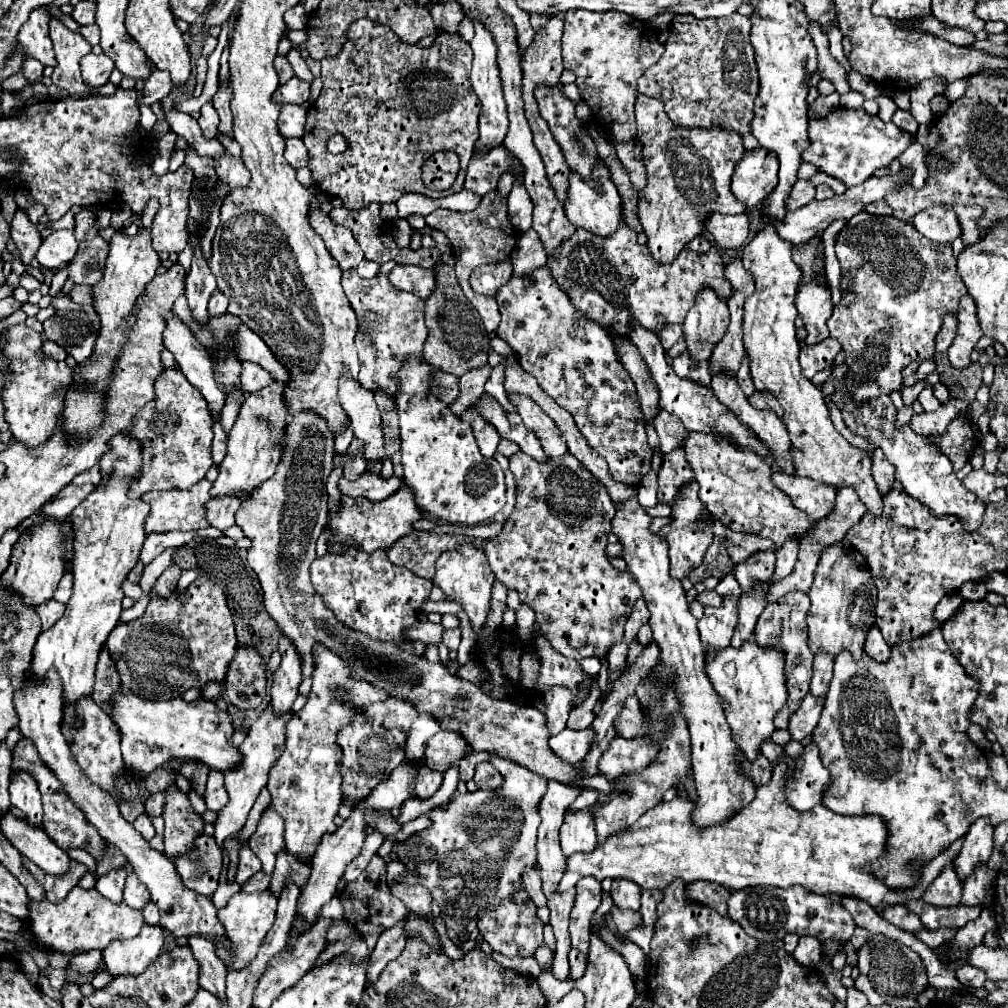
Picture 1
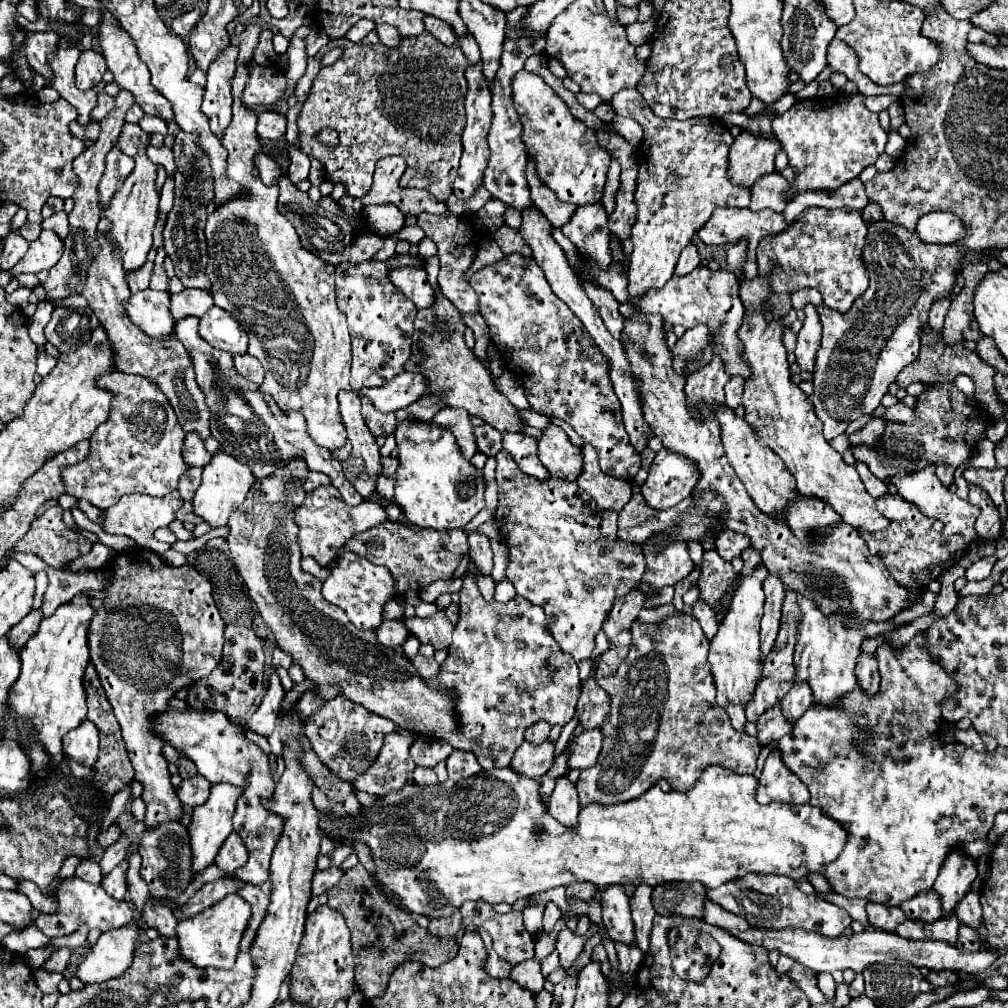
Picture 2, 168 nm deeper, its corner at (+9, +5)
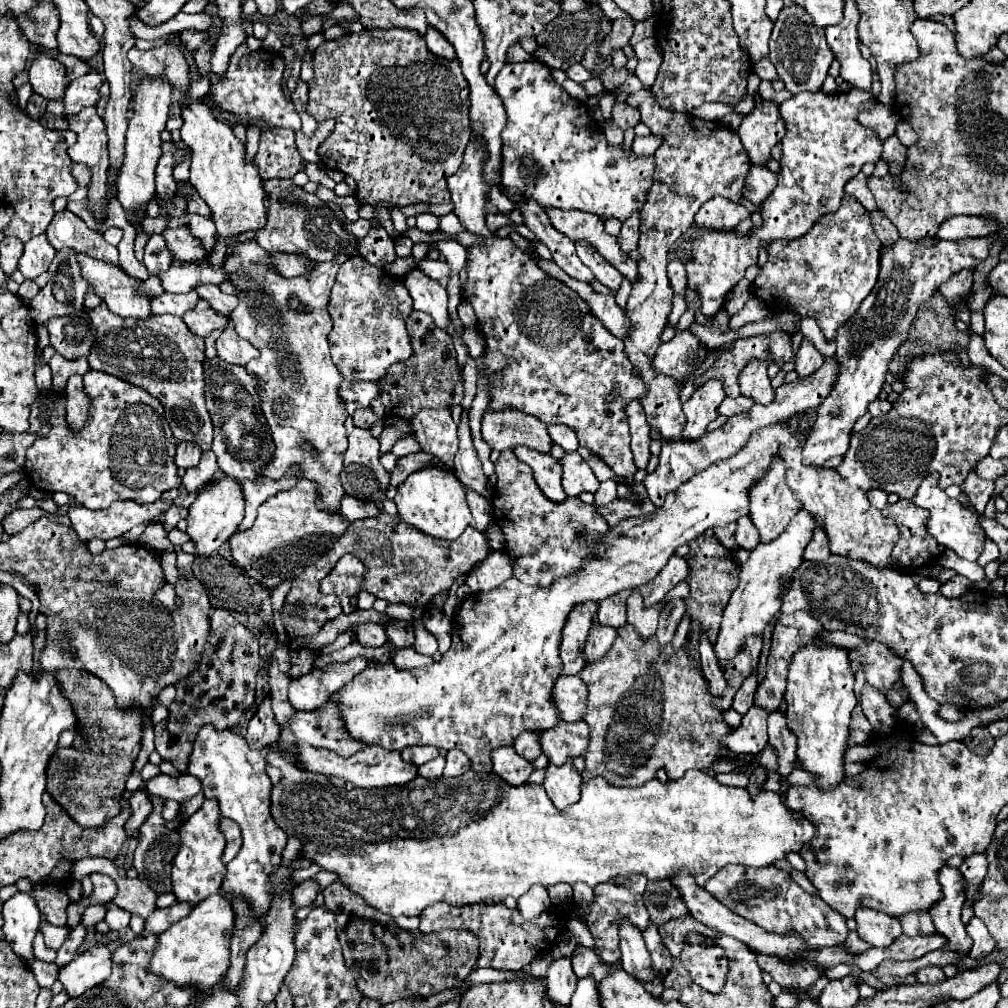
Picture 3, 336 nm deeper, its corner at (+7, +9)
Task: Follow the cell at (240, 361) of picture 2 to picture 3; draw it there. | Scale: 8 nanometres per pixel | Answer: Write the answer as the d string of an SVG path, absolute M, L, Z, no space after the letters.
M233 323L227 325L227 329L217 339L215 347L217 347L217 353L219 353L221 361L231 363L231 365L241 365L241 367L245 367L251 359L255 359L259 355L259 351L255 347L251 347L249 341L243 341L235 333Z

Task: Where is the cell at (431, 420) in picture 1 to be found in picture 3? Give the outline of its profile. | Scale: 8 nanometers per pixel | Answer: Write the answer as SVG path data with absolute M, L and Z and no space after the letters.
M429 467L417 473L411 473L399 487L395 495L395 505L399 511L399 517L409 523L411 527L437 537L445 541L457 539L471 521L471 511L465 501L465 491L459 483L459 479L443 469Z

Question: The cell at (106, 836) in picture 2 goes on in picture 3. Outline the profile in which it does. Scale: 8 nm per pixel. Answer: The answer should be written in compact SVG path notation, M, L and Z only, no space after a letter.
M69 669L69 671L55 673L55 679L59 681L59 689L63 691L63 697L67 697L67 701L71 703L71 707L75 711L77 727L87 737L87 747L85 747L85 751L77 751L75 747L67 747L67 749L57 747L55 749L55 753L51 755L49 765L47 765L47 793L51 793L51 797L63 809L73 809L71 817L79 825L99 827L99 825L107 823L111 817L115 817L115 813L119 813L119 809L121 809L119 797L125 791L125 781L131 775L133 763L135 763L139 749L141 749L139 721L137 721L135 713L117 709L111 689L103 681L99 681L95 675L91 675L87 671Z

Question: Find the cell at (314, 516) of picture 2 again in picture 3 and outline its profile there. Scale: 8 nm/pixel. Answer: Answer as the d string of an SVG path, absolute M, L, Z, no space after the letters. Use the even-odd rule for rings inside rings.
M303 479L295 487L279 491L261 503L253 527L249 531L235 533L229 539L229 545L235 565L243 567L247 575L253 577L259 585L273 589L285 579L299 577L305 567L313 565L323 553L331 549L331 545L343 535L345 529L347 519L343 515L331 515L315 509L315 483ZM293 523L299 523L301 527L293 527Z

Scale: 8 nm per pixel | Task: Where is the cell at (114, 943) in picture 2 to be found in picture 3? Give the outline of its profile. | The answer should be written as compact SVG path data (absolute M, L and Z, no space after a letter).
M95 945L59 969L59 981L69 997L79 997L87 989L103 983L111 975L111 953L105 945Z

